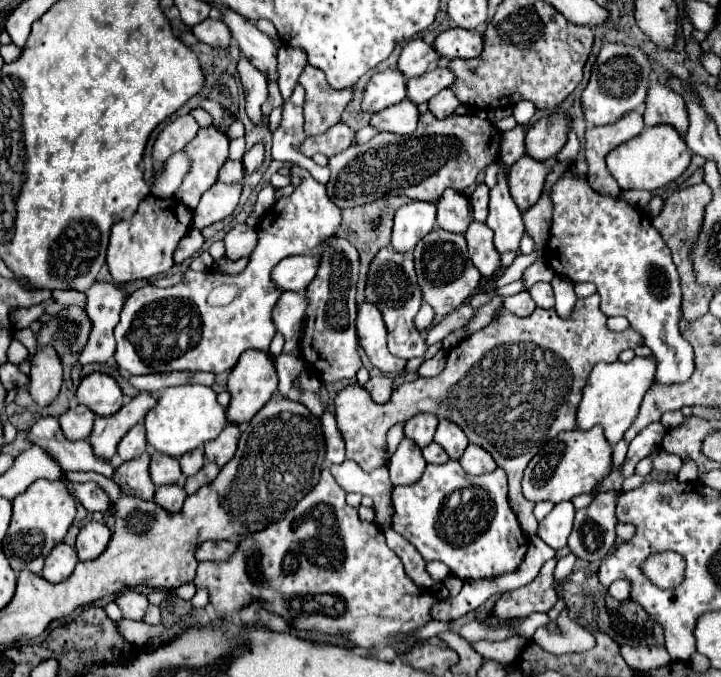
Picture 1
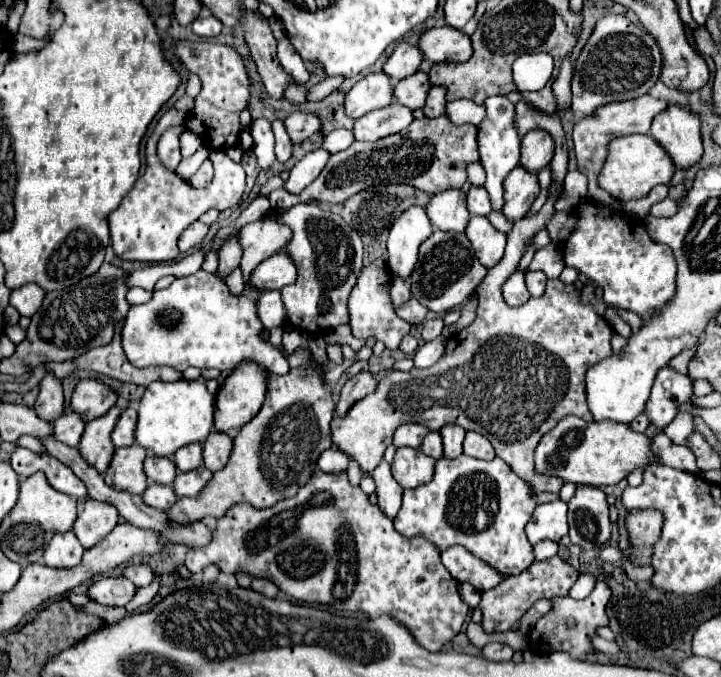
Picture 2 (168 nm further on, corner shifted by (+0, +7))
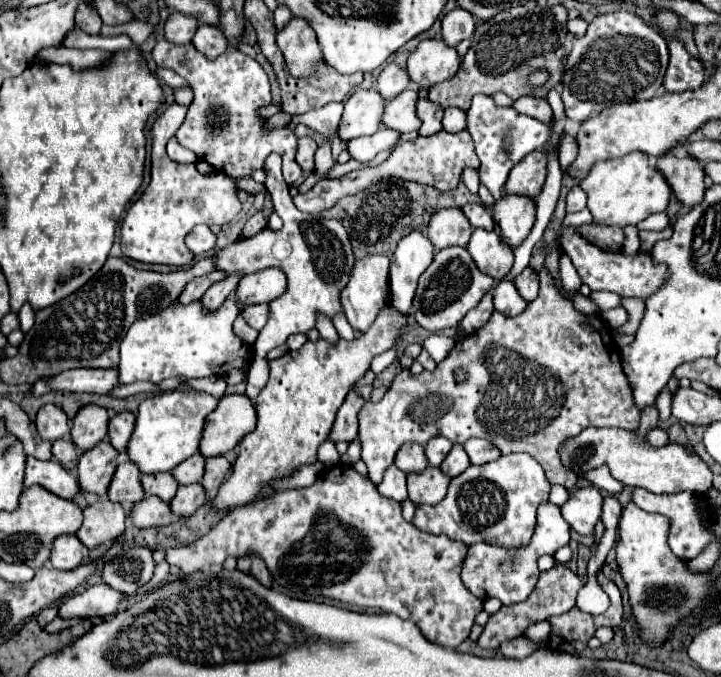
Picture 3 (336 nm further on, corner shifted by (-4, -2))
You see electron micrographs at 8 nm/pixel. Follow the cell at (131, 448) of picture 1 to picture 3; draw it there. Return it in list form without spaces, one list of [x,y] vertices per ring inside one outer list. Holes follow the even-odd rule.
[[[120,411],[110,419],[108,439],[116,451],[120,451],[120,453],[126,451],[128,439],[132,437],[132,431],[134,431],[134,421],[136,421],[136,417],[130,411]]]

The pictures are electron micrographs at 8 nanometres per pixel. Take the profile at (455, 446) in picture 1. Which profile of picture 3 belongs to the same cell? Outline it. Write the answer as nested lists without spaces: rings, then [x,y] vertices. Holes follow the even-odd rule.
[[[454,445],[452,451],[448,453],[448,457],[440,465],[442,473],[448,475],[448,477],[456,477],[456,475],[464,473],[468,467],[470,467],[470,459],[468,459],[468,455],[466,455],[462,445]]]

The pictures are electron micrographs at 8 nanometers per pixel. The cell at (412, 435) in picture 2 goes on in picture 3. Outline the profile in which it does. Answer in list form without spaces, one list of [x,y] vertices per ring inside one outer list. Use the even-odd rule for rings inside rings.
[[[406,443],[398,455],[396,455],[396,461],[394,465],[404,471],[406,475],[410,473],[422,473],[426,467],[428,467],[428,461],[426,461],[426,455],[424,455],[424,447],[422,445],[412,445],[412,443]]]

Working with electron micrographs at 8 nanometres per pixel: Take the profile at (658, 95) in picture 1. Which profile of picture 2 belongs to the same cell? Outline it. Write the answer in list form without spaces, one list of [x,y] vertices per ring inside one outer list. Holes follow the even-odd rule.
[[[676,102],[654,116],[650,134],[666,148],[678,168],[690,168],[702,156],[700,116]]]

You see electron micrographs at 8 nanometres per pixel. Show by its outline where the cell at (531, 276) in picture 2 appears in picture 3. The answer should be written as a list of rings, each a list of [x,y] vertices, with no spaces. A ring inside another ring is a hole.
[[[526,267],[520,275],[516,275],[514,285],[520,293],[520,297],[524,297],[524,301],[532,301],[538,297],[538,273],[532,267]]]

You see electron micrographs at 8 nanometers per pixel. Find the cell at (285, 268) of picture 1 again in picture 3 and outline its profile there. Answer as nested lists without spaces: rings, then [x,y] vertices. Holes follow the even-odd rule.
[[[264,269],[252,275],[244,275],[234,291],[236,303],[270,303],[272,299],[280,297],[286,289],[286,277],[280,269]]]

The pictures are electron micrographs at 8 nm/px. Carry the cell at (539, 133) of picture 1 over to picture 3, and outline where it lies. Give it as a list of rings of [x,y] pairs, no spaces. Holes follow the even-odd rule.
[[[534,151],[510,171],[508,181],[504,185],[504,193],[536,199],[542,191],[544,181],[546,181],[546,155]]]

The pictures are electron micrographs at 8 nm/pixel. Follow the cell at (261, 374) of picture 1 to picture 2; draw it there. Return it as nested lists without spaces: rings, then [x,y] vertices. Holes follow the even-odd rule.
[[[240,364],[240,368],[236,368],[236,372],[230,372],[222,388],[218,390],[218,396],[216,396],[218,412],[214,412],[214,430],[234,434],[252,416],[256,416],[256,412],[260,410],[260,404],[264,402],[266,392],[268,392],[268,372],[264,372],[260,364]]]

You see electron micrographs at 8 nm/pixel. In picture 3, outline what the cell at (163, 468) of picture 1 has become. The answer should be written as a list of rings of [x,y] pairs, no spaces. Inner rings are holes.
[[[152,473],[152,475],[142,475],[142,487],[146,495],[156,495],[164,503],[170,503],[172,497],[176,495],[178,483],[172,477],[172,473]]]

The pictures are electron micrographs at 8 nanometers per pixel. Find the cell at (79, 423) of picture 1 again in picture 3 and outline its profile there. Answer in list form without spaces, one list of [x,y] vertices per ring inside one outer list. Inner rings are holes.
[[[58,439],[56,443],[52,443],[52,455],[68,471],[72,471],[78,465],[78,449],[74,447],[72,441]]]

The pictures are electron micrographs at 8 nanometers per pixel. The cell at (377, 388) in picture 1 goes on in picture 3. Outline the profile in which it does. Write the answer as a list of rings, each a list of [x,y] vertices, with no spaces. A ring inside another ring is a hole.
[[[350,391],[346,401],[342,403],[342,407],[338,409],[338,415],[336,415],[336,421],[334,421],[334,427],[332,427],[332,433],[330,433],[330,441],[338,443],[338,441],[354,441],[356,435],[358,435],[358,411],[362,409],[364,405],[364,399]]]

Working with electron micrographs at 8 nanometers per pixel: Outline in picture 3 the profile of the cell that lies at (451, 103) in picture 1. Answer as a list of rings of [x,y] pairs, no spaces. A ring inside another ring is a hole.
[[[418,99],[416,103],[416,115],[422,121],[422,127],[418,129],[418,133],[422,137],[428,137],[432,133],[442,131],[442,107],[432,103],[430,99]]]

